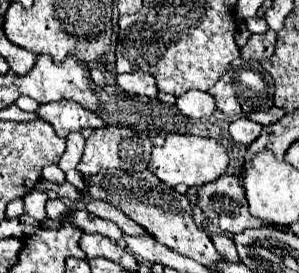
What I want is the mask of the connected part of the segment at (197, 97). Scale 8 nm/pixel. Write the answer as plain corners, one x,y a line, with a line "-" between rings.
189,91
177,99
177,107
183,115
199,119
213,115
217,111
217,101
213,101
213,97
205,91

